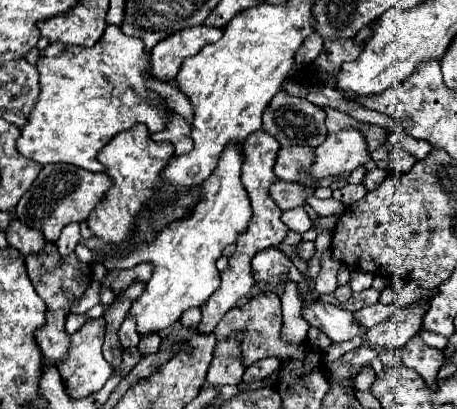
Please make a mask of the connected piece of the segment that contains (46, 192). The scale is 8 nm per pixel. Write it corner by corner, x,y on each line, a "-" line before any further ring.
70,164
42,166
38,178
26,190
16,206
16,218
30,228
38,228
46,242
56,242
62,228
70,222
82,222
90,216
94,206
104,198
110,188
110,178
104,172
88,172

